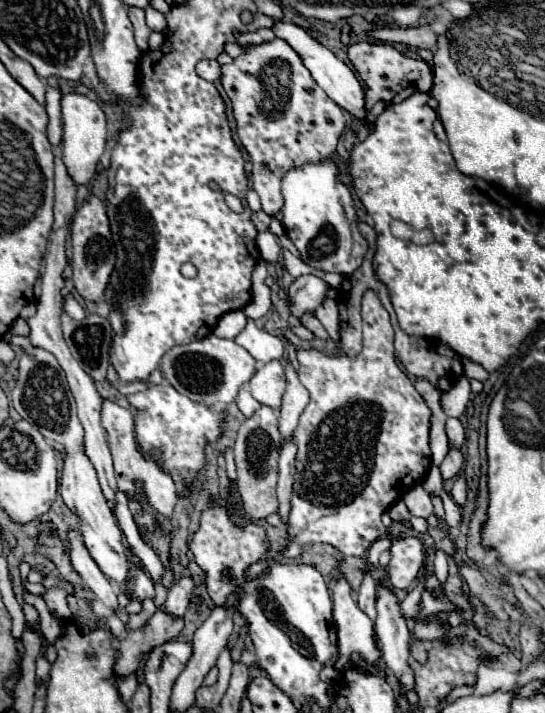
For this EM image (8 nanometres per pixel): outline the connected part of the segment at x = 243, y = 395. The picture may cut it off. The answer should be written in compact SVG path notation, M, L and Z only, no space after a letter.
M241 390L235 402L237 402L237 406L239 406L239 410L243 412L243 416L245 416L245 418L249 418L249 416L251 416L259 406L261 406L259 402L255 402L255 398L251 396L251 392L249 392L249 390Z

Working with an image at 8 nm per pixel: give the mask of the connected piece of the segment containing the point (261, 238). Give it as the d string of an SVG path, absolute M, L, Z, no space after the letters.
M259 232L257 238L255 238L255 242L257 242L257 248L259 248L261 258L265 262L283 262L283 258L281 258L281 246L279 246L275 234L271 234L271 232Z

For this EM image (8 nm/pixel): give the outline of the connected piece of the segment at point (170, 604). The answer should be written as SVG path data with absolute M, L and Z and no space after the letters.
M181 578L167 594L167 600L165 600L167 614L175 614L175 618L181 618L185 614L185 608L189 606L191 594L193 594L193 580Z

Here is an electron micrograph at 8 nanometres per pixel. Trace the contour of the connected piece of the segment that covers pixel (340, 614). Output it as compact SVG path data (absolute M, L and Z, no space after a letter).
M343 576L333 586L333 618L337 626L339 654L359 654L369 666L375 668L383 658L375 638L375 622L357 606L351 594L351 586Z

